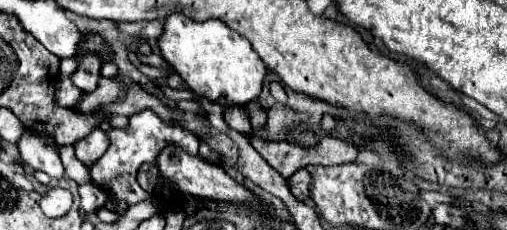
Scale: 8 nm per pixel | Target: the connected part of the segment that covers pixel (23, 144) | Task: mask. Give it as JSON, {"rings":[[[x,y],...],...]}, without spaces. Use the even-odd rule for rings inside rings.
{"rings":[[[24,130],[18,140],[18,150],[22,154],[22,160],[32,170],[42,170],[52,178],[60,178],[64,174],[64,166],[58,154],[58,144],[54,144],[50,138],[46,140],[44,136],[30,134],[28,130]]]}

